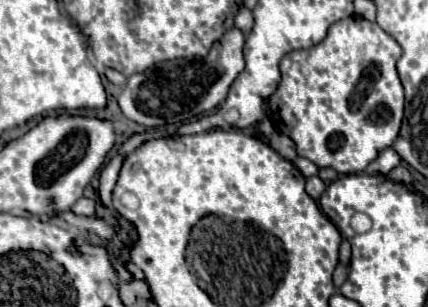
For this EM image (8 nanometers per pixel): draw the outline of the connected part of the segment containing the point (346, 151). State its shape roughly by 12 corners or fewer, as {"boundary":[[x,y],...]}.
{"boundary":[[338,20],[280,60],[268,118],[362,172],[400,130],[400,44]]}

